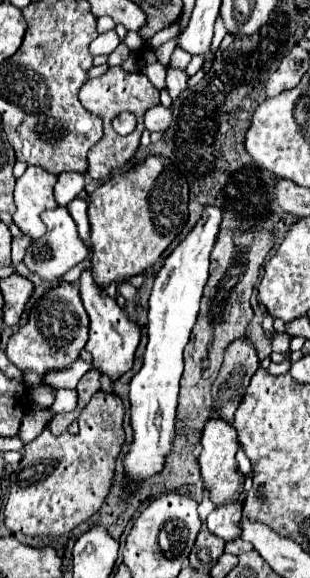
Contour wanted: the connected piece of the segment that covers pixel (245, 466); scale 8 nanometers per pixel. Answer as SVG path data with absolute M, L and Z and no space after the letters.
M239 447L236 456L235 456L237 465L239 467L239 470L244 474L244 476L247 477L252 477L253 471L252 471L252 465L249 460L249 458L245 455L243 452L243 449Z

